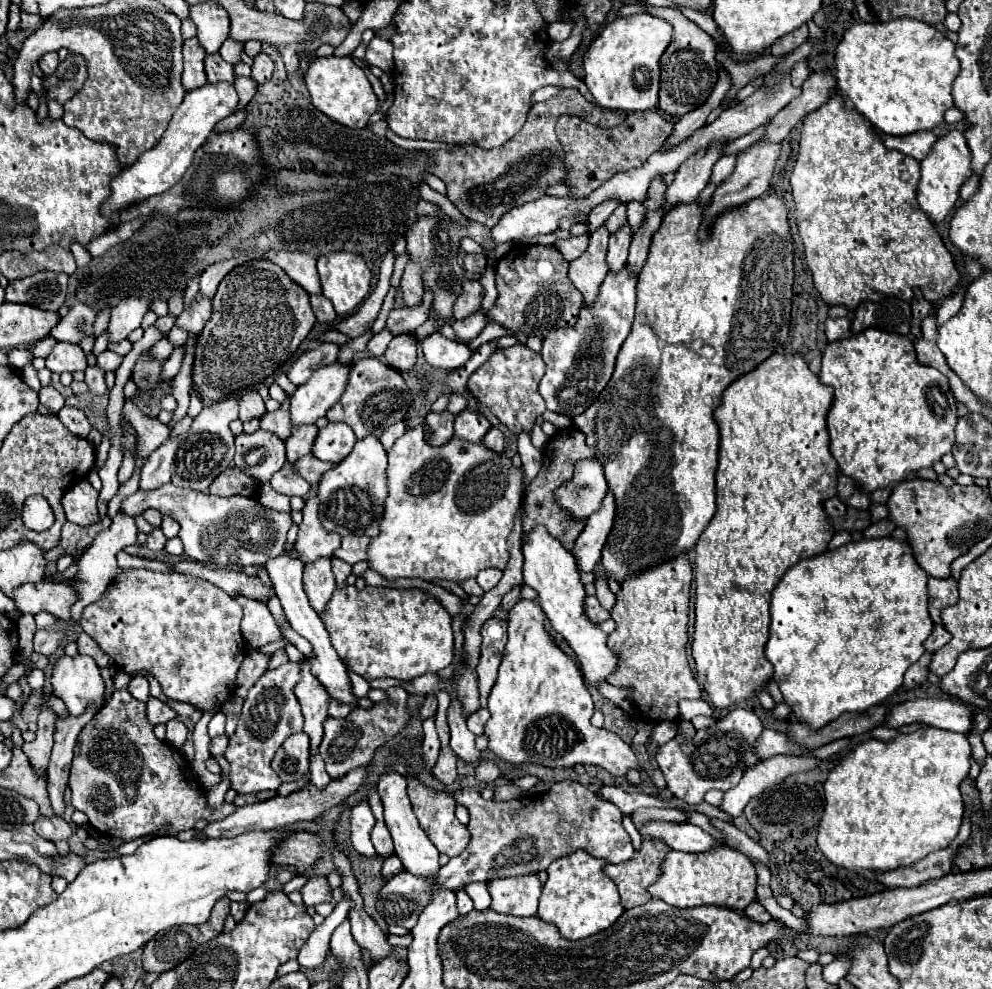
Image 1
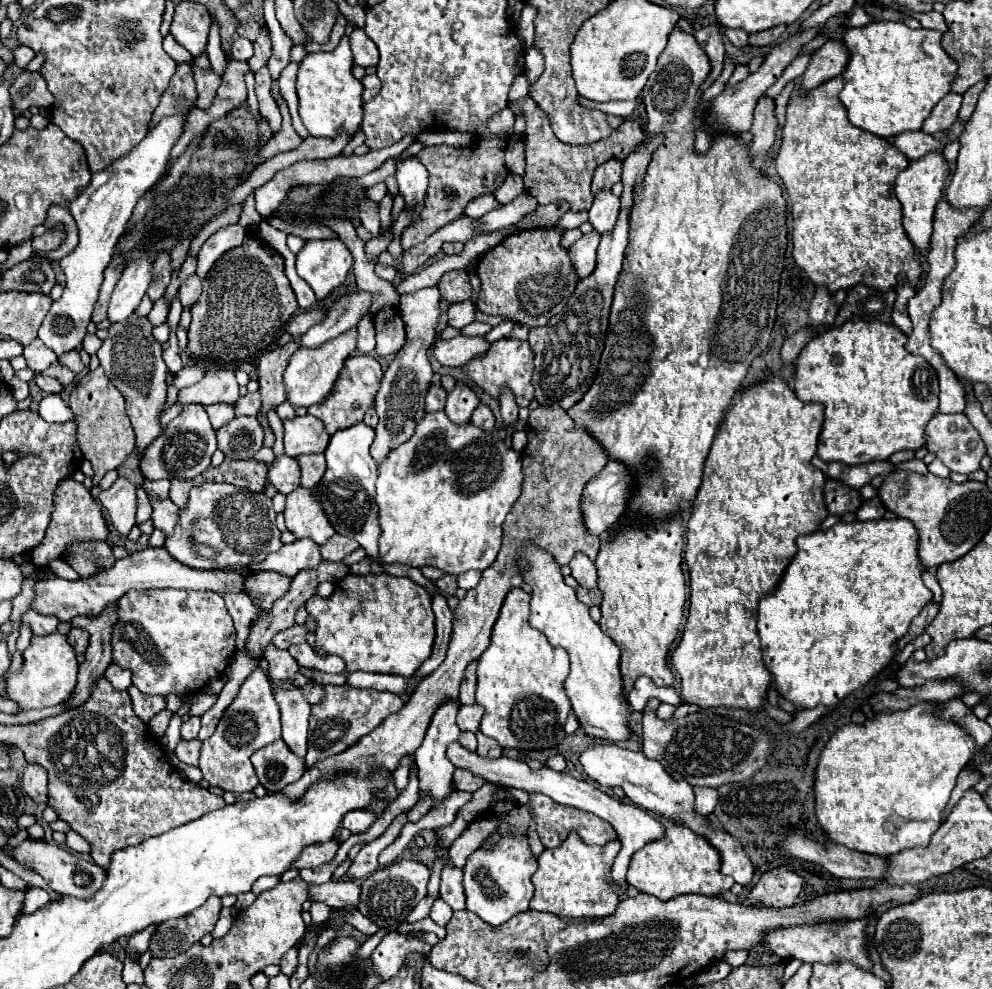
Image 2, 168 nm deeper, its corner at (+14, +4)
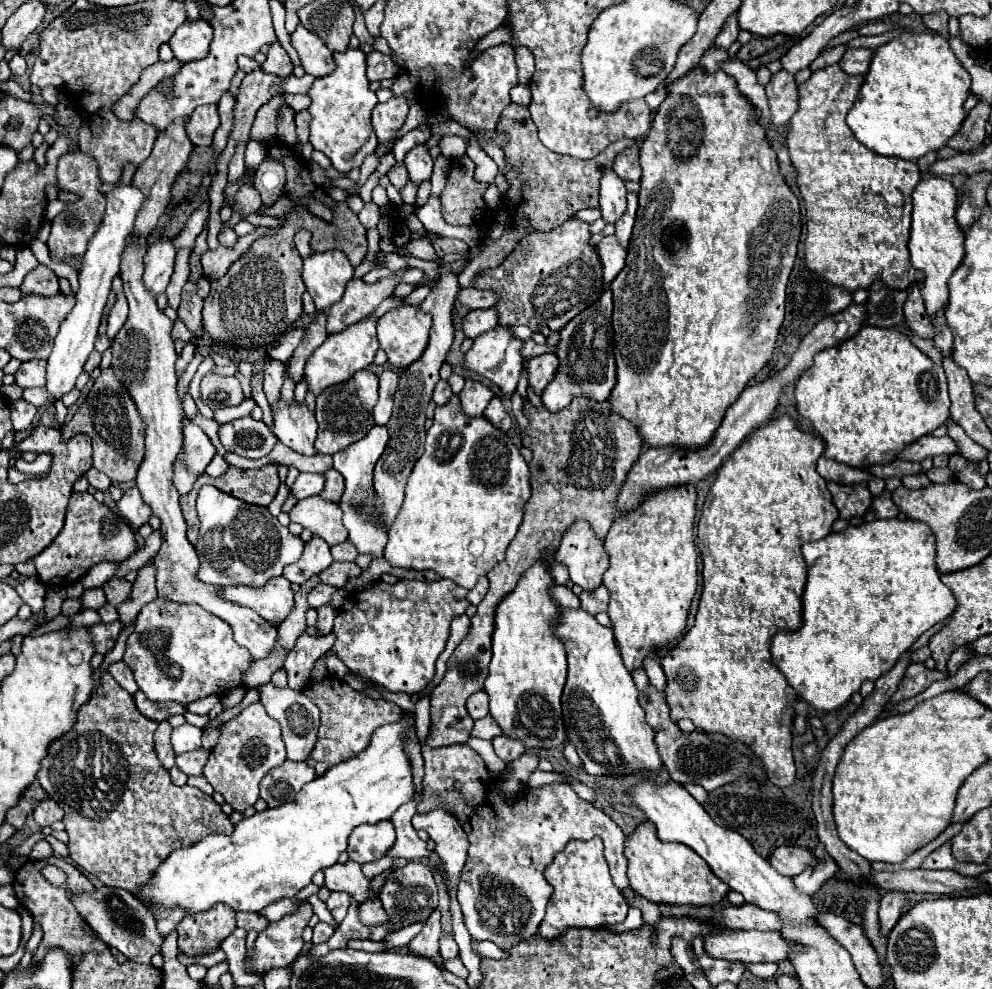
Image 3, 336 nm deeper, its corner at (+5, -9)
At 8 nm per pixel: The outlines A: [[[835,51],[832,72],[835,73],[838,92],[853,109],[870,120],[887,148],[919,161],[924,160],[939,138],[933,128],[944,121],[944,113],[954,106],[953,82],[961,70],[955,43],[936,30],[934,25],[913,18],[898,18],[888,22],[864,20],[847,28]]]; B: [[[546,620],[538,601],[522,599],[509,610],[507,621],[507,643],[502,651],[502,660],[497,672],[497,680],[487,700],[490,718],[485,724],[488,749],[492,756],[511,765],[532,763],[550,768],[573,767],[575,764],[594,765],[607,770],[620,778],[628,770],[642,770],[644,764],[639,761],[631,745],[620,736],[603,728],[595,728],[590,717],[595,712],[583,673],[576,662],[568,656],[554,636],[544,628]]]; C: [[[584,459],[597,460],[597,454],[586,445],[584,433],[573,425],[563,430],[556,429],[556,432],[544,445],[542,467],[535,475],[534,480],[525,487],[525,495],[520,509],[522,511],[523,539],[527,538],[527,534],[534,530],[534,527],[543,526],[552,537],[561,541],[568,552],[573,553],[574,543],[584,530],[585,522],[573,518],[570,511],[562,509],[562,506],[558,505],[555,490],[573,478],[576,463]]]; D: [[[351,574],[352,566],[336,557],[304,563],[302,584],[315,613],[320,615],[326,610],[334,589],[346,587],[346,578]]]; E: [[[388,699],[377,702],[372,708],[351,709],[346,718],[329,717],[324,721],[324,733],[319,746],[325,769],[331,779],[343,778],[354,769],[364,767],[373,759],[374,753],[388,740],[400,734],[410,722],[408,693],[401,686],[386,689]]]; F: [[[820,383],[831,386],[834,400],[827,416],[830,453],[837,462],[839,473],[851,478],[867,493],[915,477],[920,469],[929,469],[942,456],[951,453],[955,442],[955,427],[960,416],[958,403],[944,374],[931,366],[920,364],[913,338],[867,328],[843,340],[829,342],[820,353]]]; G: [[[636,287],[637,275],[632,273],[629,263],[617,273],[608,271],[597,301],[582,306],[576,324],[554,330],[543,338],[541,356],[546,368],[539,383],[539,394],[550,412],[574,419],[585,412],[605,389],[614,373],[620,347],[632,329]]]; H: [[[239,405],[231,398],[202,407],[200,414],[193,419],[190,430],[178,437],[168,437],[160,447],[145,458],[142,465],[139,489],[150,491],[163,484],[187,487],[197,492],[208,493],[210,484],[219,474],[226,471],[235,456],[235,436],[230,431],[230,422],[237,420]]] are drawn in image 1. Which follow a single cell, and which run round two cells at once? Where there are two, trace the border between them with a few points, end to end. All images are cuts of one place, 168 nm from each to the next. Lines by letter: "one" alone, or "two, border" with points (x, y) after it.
A: two, border (932, 130), (914, 131), (901, 136), (879, 133)
B: one
C: one
D: two, border (332, 558), (331, 571), (337, 588)
E: one
F: one
G: one
H: one

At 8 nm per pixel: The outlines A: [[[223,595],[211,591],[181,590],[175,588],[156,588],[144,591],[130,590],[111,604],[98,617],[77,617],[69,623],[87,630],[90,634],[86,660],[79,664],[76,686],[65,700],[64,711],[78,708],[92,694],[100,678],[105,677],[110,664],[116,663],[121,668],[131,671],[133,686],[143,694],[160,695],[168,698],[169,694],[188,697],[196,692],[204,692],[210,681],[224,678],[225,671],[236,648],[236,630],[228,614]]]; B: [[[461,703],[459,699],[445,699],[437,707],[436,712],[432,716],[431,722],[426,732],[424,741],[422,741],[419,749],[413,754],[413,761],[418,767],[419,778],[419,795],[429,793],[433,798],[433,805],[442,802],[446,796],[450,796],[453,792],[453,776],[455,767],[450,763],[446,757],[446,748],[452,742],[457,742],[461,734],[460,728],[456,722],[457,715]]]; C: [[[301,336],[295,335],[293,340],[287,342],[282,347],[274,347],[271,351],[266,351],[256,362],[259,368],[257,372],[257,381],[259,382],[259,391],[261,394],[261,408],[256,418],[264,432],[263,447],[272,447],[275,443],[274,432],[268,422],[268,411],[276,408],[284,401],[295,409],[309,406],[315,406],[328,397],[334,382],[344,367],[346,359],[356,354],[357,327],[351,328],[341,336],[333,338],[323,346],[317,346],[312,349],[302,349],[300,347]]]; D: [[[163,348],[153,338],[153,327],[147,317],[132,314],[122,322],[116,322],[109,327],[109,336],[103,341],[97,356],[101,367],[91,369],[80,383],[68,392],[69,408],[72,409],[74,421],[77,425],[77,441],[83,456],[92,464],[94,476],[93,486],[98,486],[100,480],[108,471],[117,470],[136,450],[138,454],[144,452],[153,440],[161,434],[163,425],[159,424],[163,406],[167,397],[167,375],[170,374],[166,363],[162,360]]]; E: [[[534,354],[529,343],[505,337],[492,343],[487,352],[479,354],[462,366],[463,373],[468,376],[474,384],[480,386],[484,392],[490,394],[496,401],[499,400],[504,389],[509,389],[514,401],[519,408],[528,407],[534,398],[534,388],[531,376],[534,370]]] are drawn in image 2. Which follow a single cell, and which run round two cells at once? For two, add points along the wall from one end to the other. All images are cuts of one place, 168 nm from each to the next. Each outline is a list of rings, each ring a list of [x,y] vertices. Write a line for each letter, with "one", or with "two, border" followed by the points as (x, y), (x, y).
A: two, border (115, 604), (116, 618), (113, 621), (108, 640), (112, 662)
B: one
C: two, border (300, 347), (289, 358), (282, 375), (282, 383), (287, 400)
D: two, border (101, 366), (106, 376), (123, 398), (125, 412), (135, 434), (134, 447), (136, 449)
E: one

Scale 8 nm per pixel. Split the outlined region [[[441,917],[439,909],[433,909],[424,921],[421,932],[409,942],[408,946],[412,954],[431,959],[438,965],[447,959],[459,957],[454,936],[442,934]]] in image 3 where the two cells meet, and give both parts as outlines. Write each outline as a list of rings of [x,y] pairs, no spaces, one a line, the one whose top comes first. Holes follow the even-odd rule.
[[[433,909],[424,921],[421,932],[409,942],[408,946],[412,954],[431,959],[438,965],[442,962],[439,952],[440,936],[442,936],[441,917],[439,909]]]
[[[442,934],[442,936],[440,936],[439,952],[441,954],[442,961],[459,957],[458,946],[454,936],[450,936],[448,934]]]

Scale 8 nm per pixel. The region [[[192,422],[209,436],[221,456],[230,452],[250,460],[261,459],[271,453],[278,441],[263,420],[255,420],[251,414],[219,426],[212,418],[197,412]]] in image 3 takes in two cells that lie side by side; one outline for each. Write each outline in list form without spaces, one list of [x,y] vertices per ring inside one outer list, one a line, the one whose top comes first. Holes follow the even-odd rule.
[[[200,412],[196,413],[196,416],[192,419],[192,422],[201,427],[206,435],[209,436],[209,439],[211,439],[213,445],[215,445],[218,455],[225,456],[228,451],[226,451],[224,448],[222,448],[222,445],[220,445],[218,438],[218,427],[220,427],[219,424],[214,422],[212,418],[203,416]]]
[[[251,414],[218,427],[218,438],[220,445],[230,453],[236,453],[247,459],[261,459],[271,453],[278,439],[272,430],[263,423],[263,420],[255,420]]]

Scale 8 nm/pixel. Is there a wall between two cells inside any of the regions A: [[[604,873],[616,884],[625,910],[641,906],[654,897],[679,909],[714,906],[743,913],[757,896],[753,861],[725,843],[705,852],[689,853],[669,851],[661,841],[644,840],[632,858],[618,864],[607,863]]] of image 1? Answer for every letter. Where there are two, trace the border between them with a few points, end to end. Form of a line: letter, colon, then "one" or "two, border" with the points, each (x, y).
A: two, border (669, 851), (661, 860), (658, 877), (647, 888), (653, 896)

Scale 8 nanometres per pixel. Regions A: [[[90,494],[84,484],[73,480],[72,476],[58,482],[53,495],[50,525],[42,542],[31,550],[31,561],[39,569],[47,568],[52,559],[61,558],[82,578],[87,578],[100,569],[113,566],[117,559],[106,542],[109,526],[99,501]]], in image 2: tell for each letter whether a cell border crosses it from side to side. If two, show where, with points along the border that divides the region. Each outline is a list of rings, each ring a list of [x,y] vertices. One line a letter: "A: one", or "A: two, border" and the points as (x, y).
A: two, border (105, 541), (86, 539), (69, 543), (61, 553), (61, 557)

